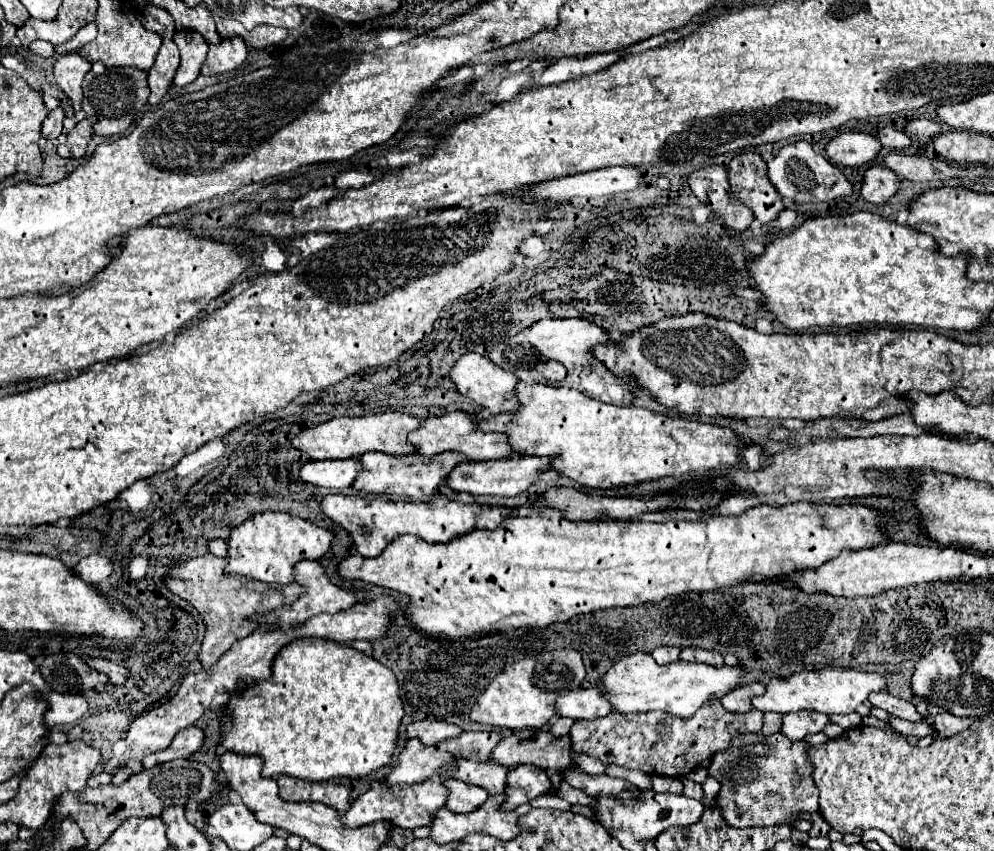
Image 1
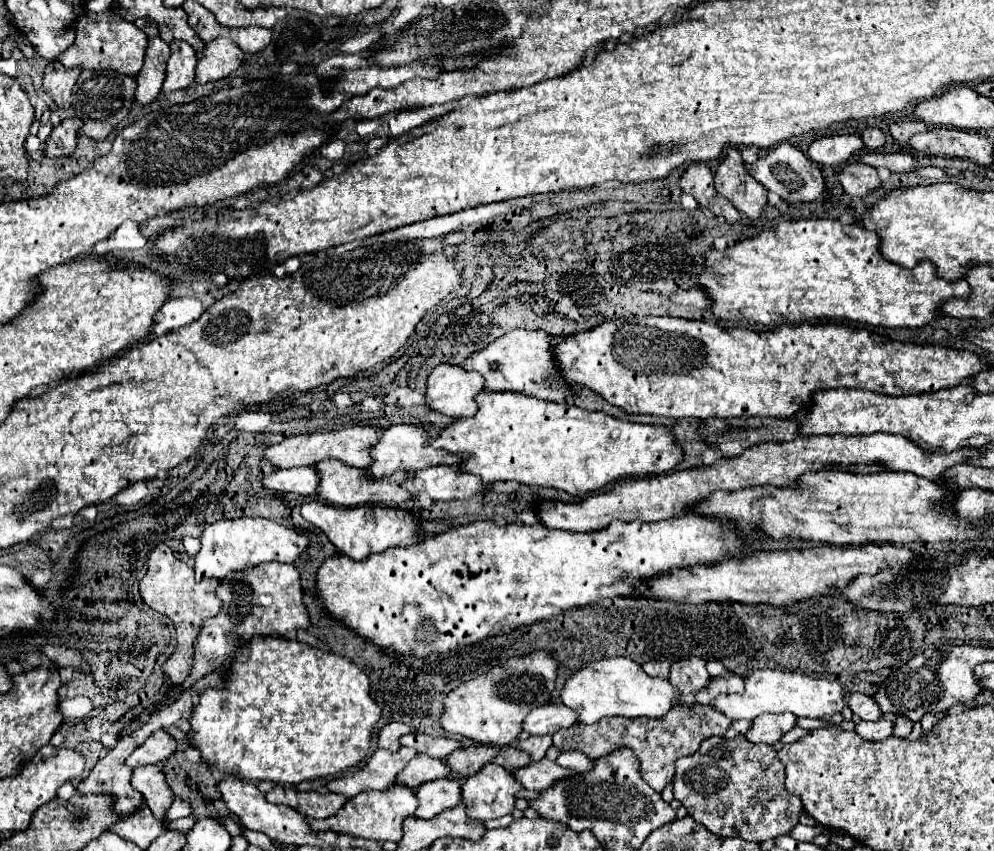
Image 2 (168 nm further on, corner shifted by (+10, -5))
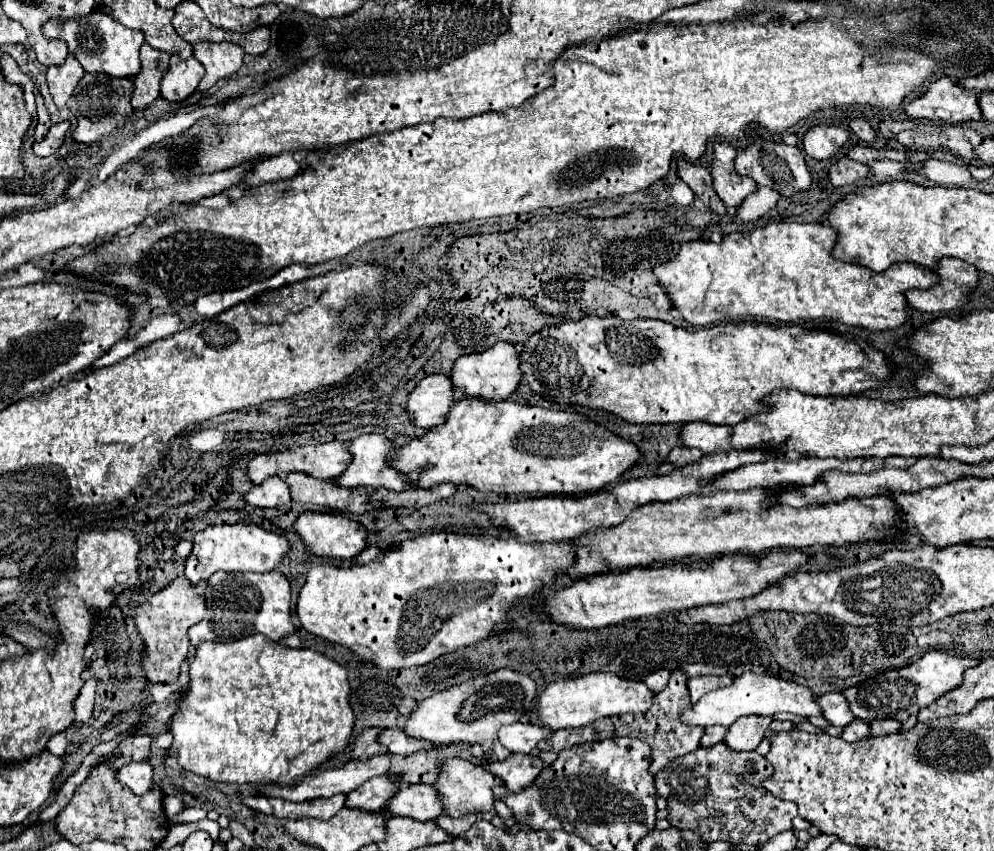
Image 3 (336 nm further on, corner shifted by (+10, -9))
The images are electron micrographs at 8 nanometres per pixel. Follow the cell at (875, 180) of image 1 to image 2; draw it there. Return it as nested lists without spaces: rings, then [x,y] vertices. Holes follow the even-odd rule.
[[[851,162],[843,166],[839,172],[839,182],[849,196],[865,196],[881,184],[877,170],[863,162]]]

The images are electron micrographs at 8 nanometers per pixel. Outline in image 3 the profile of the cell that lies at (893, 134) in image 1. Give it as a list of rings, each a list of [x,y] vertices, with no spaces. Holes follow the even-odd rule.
[[[857,118],[857,120],[851,120],[849,126],[851,126],[851,132],[853,132],[859,140],[863,140],[863,142],[867,142],[867,144],[873,144],[873,142],[875,142],[875,130],[869,126],[867,120]]]

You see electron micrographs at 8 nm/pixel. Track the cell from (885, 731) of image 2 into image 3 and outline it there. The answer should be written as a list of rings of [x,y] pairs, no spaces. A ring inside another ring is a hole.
[[[853,720],[853,724],[845,726],[843,734],[841,734],[841,738],[847,740],[847,742],[863,740],[863,738],[869,738],[869,736],[871,736],[871,726],[869,726],[869,722],[863,722],[863,720]]]

